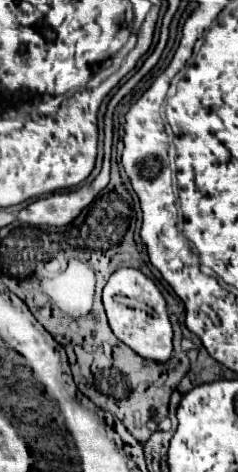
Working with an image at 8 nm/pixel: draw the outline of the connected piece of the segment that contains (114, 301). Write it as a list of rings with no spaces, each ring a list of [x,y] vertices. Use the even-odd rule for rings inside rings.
[[[118,269],[104,287],[104,307],[112,333],[140,357],[166,361],[172,355],[172,325],[158,287],[138,269]]]

